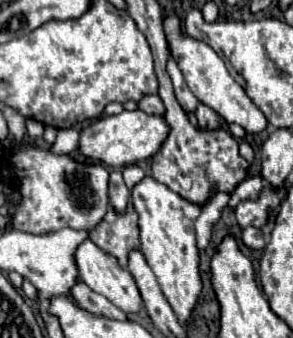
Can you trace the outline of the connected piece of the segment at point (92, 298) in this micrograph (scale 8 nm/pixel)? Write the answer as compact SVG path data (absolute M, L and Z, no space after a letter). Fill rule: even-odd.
M78 280L72 290L70 290L72 298L84 308L90 310L92 314L102 314L106 318L114 318L114 320L126 320L126 314L122 310L118 310L108 298L104 298L102 294L90 290L82 280Z

